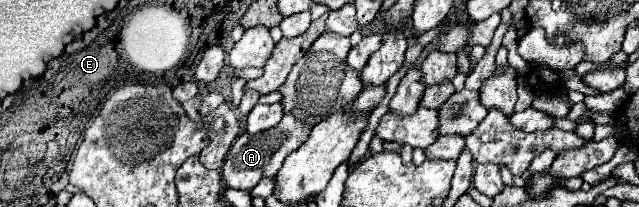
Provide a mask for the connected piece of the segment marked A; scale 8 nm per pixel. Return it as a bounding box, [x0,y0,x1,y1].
[221,114,311,190]

